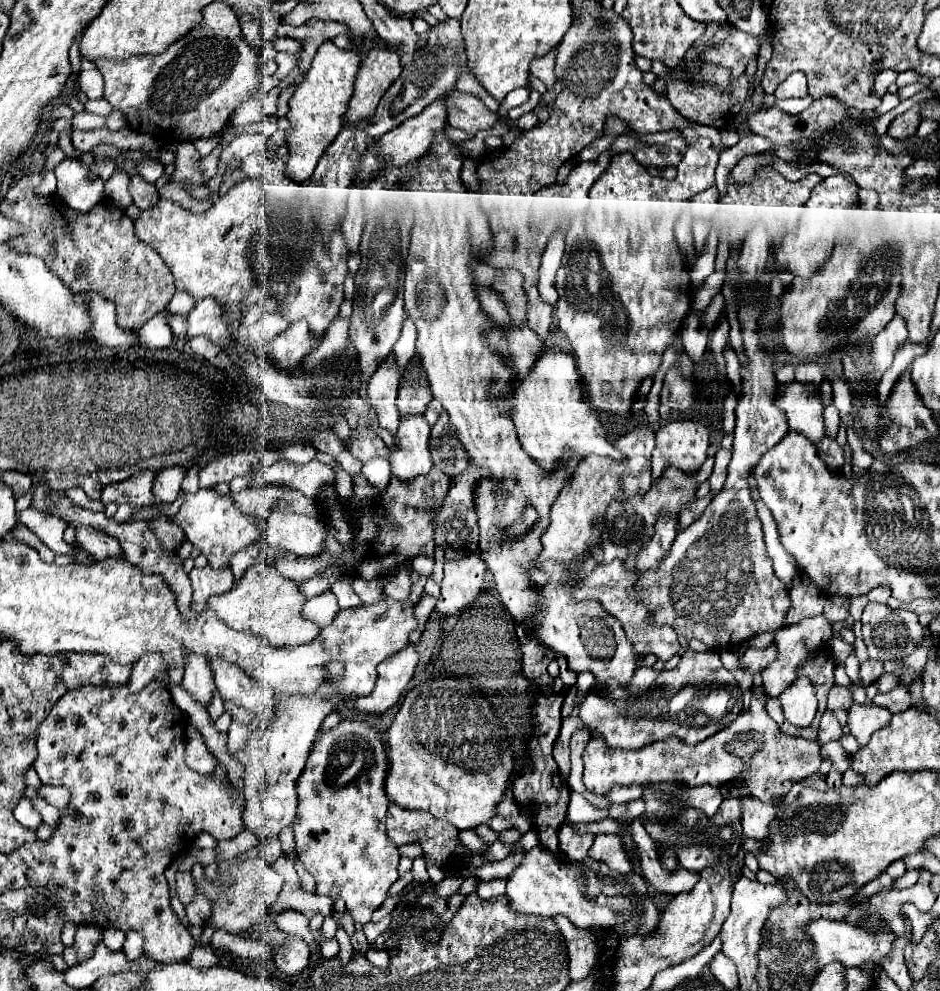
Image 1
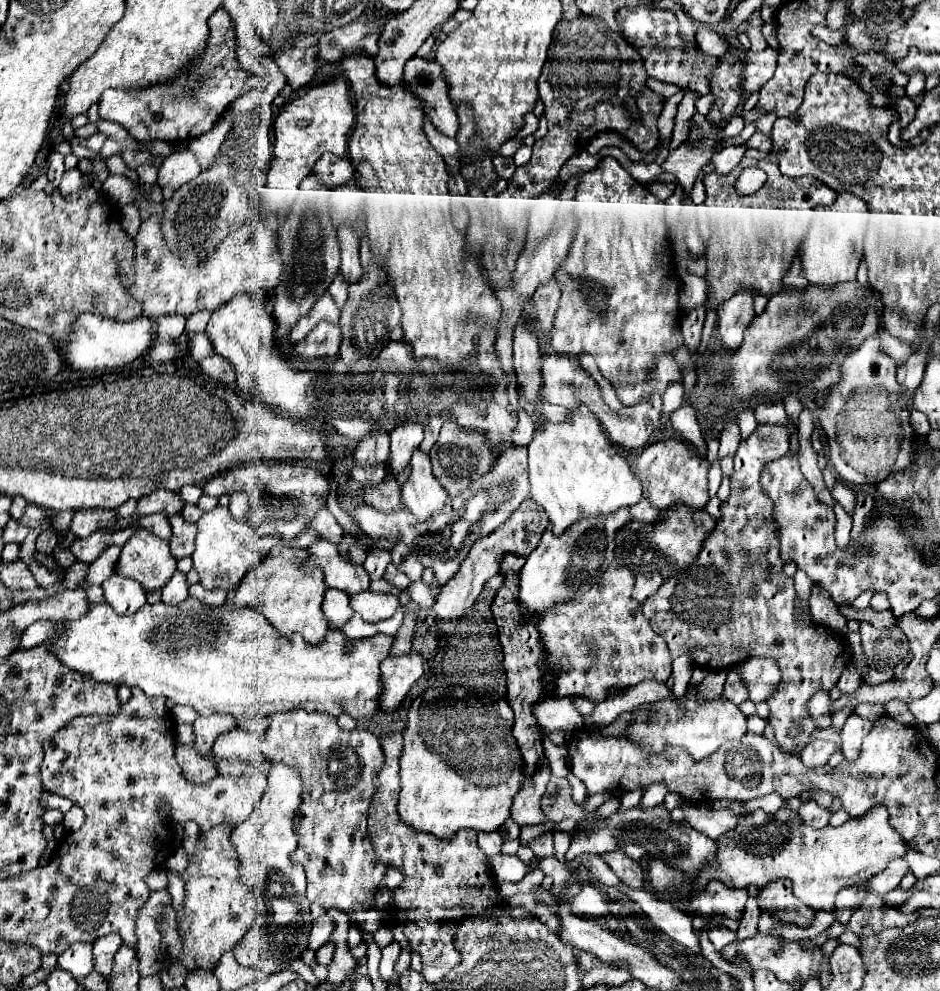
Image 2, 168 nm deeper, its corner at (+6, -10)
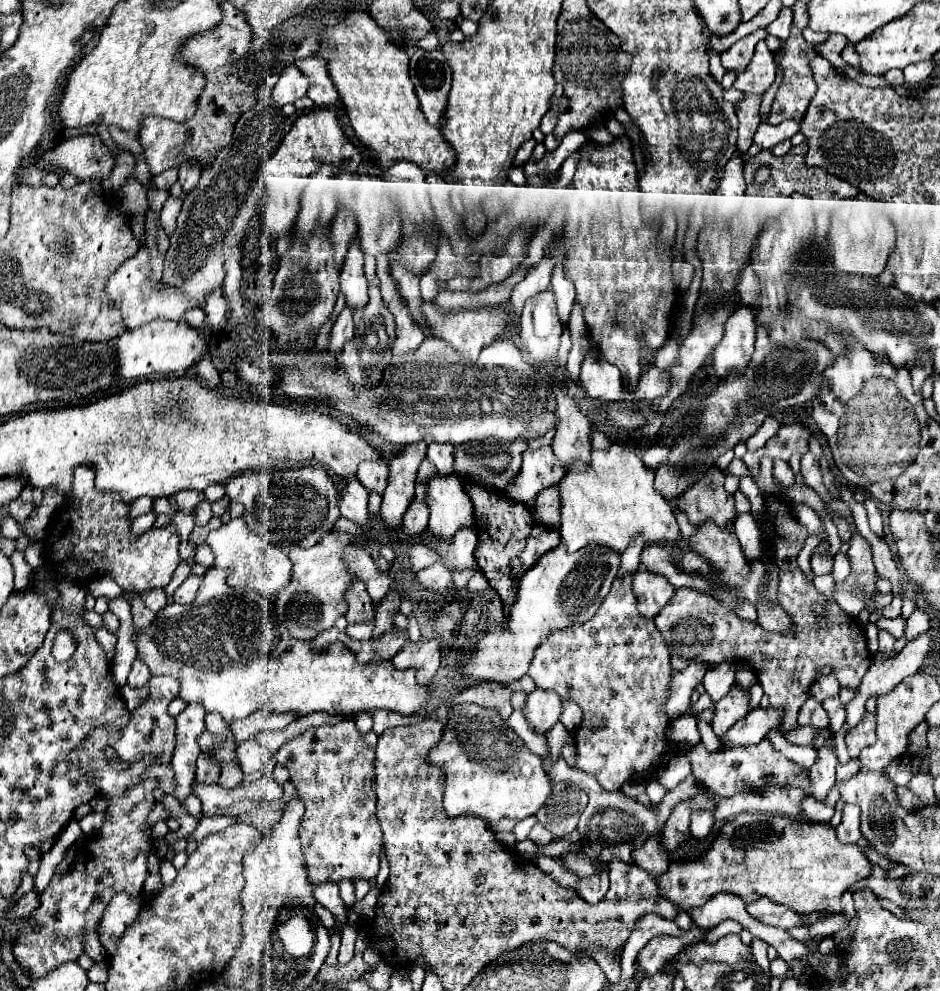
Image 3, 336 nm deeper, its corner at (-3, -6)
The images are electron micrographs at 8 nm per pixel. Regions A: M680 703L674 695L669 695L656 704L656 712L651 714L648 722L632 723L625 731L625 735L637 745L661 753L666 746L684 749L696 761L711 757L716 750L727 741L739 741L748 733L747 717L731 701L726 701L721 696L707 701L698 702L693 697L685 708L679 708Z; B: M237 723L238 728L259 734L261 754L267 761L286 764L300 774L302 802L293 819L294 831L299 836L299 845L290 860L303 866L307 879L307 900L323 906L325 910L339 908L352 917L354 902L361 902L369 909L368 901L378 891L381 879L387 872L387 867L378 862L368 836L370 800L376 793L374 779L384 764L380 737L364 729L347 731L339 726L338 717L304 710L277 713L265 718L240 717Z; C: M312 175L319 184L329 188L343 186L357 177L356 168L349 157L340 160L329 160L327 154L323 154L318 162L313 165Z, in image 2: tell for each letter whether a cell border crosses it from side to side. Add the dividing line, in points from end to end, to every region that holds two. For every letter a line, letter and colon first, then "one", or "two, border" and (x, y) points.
A: one
B: one
C: one

